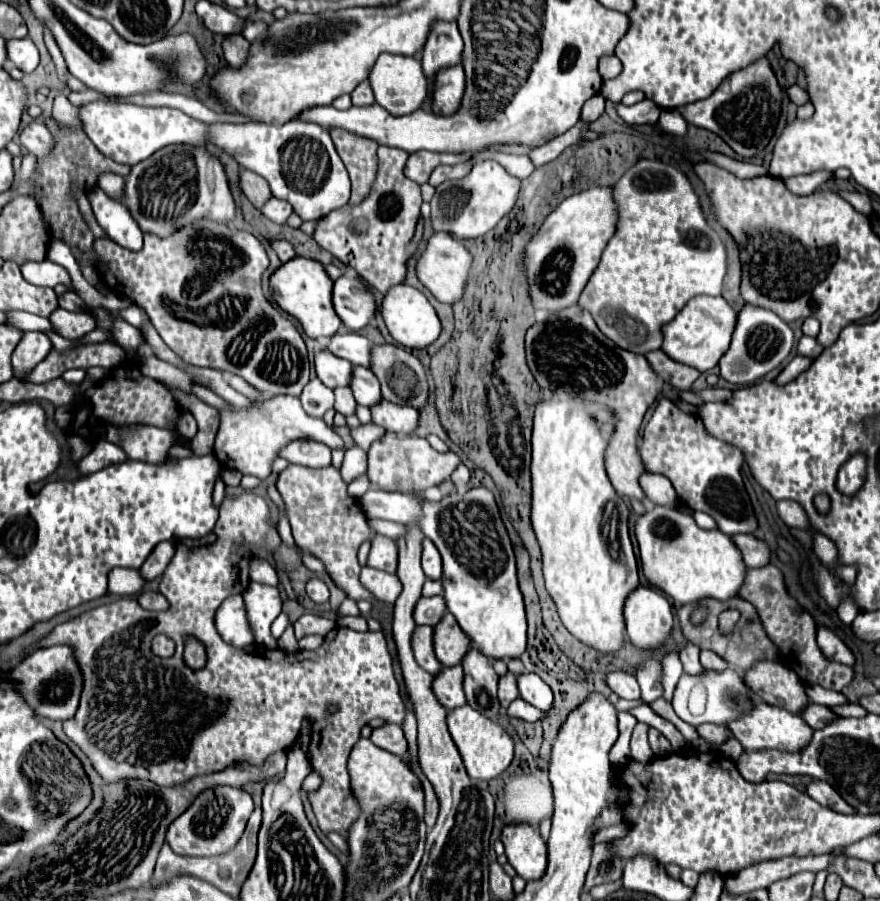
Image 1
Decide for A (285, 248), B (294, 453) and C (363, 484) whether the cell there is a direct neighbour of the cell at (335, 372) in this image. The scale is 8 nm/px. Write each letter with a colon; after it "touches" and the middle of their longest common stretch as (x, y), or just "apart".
A: apart
B: apart
C: apart

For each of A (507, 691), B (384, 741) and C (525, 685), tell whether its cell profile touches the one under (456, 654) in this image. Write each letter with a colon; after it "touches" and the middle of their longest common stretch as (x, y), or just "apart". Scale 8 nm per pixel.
A: apart
B: apart
C: apart

